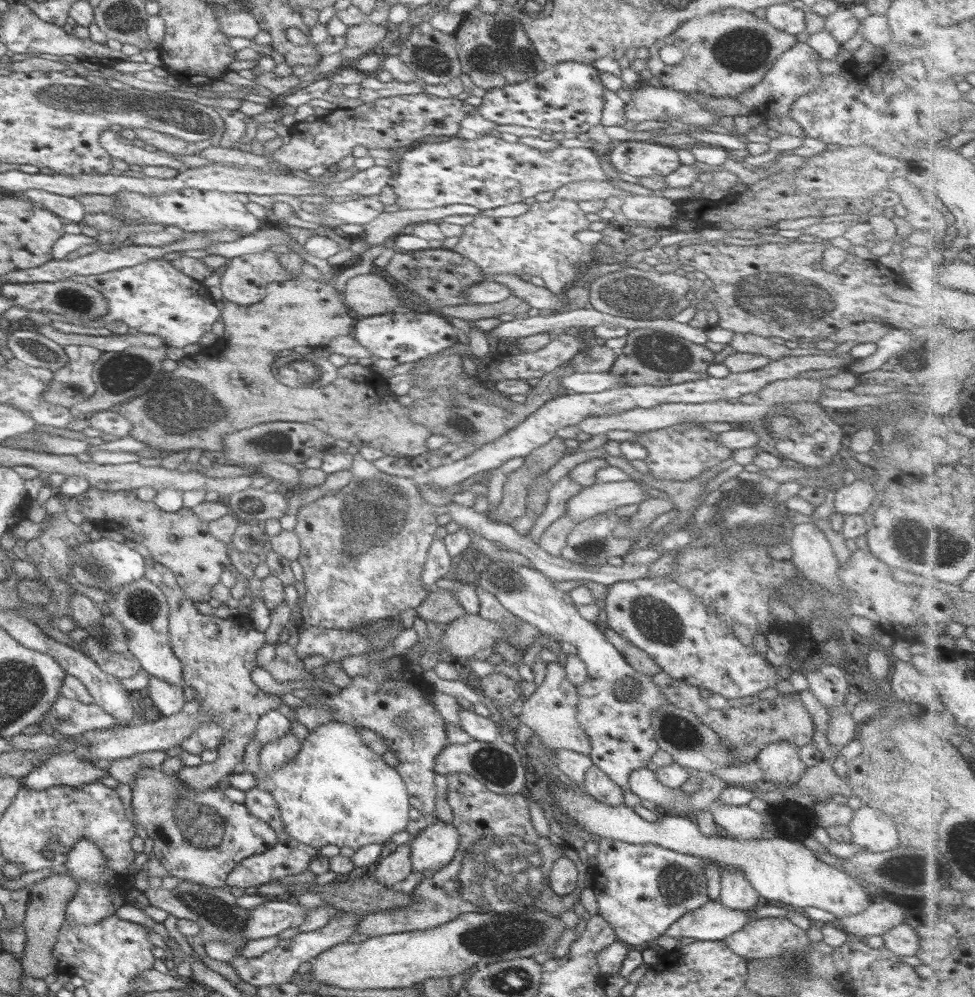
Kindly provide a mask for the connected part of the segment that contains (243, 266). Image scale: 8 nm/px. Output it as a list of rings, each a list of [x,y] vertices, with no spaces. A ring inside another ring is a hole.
[[[271,251],[243,254],[229,259],[219,276],[218,288],[223,294],[222,300],[240,306],[250,306],[259,303],[265,297],[267,284],[287,281],[293,278],[290,273],[287,273],[281,267],[277,254]]]

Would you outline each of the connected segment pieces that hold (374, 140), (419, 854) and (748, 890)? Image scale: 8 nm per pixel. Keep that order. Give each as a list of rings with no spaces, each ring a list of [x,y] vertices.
[[[425,92],[378,98],[354,109],[338,109],[333,106],[329,114],[313,119],[313,124],[306,123],[306,129],[291,134],[289,142],[275,149],[272,157],[289,170],[305,171],[311,166],[328,167],[349,156],[353,146],[392,151],[399,146],[409,146],[421,136],[455,136],[459,120],[471,110],[473,106],[454,97],[440,98]]]
[[[437,820],[419,831],[409,843],[410,873],[429,877],[449,864],[459,846],[459,834],[449,822]]]
[[[723,869],[720,874],[720,890],[716,900],[730,909],[752,909],[762,903],[759,894],[741,872]]]

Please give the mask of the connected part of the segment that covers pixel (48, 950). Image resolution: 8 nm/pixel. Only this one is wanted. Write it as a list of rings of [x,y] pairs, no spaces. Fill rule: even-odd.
[[[49,875],[30,884],[27,889],[26,909],[22,921],[25,944],[19,962],[23,974],[33,979],[43,980],[47,974],[55,973],[56,967],[52,958],[53,942],[56,941],[61,925],[65,923],[65,909],[77,890],[77,883],[67,875]]]

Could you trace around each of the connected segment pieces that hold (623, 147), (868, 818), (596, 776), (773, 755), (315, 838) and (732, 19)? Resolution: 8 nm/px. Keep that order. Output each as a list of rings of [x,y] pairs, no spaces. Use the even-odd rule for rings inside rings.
[[[621,141],[606,152],[617,173],[629,176],[667,176],[679,165],[676,148],[648,141]]]
[[[863,805],[853,812],[847,828],[851,833],[850,842],[861,850],[879,853],[901,845],[897,824],[879,809]]]
[[[594,765],[583,778],[584,792],[596,802],[616,806],[622,804],[623,789],[617,787],[601,770]]]
[[[775,742],[763,748],[755,759],[763,774],[763,781],[778,783],[798,782],[806,766],[798,756],[798,749],[790,742]]]
[[[337,722],[321,724],[300,742],[300,750],[291,761],[285,762],[270,774],[264,774],[259,769],[252,775],[256,787],[274,798],[283,828],[293,840],[316,850],[331,844],[339,848],[347,846],[355,851],[371,843],[383,843],[407,826],[410,805],[405,782],[394,768],[389,768],[379,755],[361,743],[357,730]]]
[[[725,7],[703,17],[690,18],[665,38],[655,41],[648,48],[646,68],[663,87],[723,100],[759,84],[777,56],[795,43],[796,36],[773,28],[765,19],[757,18],[743,9]],[[665,45],[675,45],[681,49],[683,58],[676,66],[666,66],[657,57],[657,52]]]

